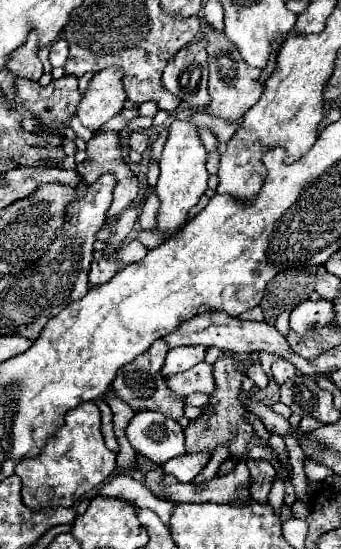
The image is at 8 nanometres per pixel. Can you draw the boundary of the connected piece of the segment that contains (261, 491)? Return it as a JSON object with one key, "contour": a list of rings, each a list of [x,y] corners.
{"contour":[[[247,459],[246,465],[252,476],[252,486],[250,486],[250,496],[258,502],[268,500],[268,492],[272,488],[272,478],[276,476],[276,470],[269,461],[263,459]]]}

